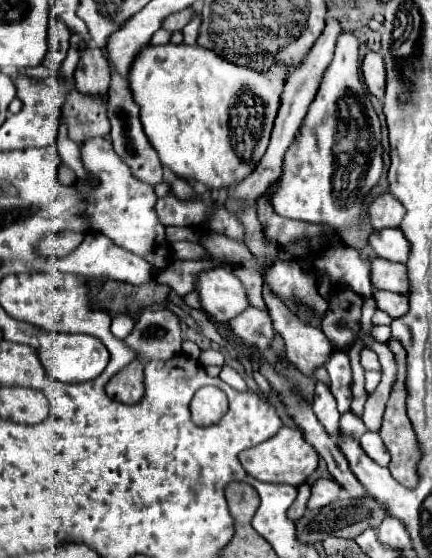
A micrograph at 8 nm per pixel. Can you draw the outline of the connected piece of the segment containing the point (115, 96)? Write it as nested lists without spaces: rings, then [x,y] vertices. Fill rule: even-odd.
[[[112,70],[112,82],[110,82],[110,94],[108,94],[108,118],[112,124],[112,132],[110,132],[110,140],[112,146],[116,150],[116,154],[132,168],[132,172],[148,182],[150,186],[162,182],[162,164],[158,160],[156,150],[152,148],[152,144],[148,144],[148,136],[144,136],[142,124],[140,124],[140,116],[138,116],[138,104],[132,98],[128,80],[120,78],[116,70]]]

